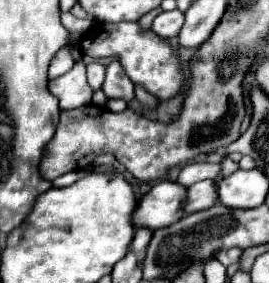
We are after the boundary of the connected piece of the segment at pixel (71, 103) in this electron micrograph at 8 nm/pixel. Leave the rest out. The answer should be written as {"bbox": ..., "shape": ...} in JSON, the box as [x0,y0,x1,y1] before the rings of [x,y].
{"bbox":[49,59,93,109],"shape":[[[79,59],[69,73],[49,81],[49,91],[59,99],[61,109],[79,109],[89,105],[93,89],[85,79],[85,63]]]}

